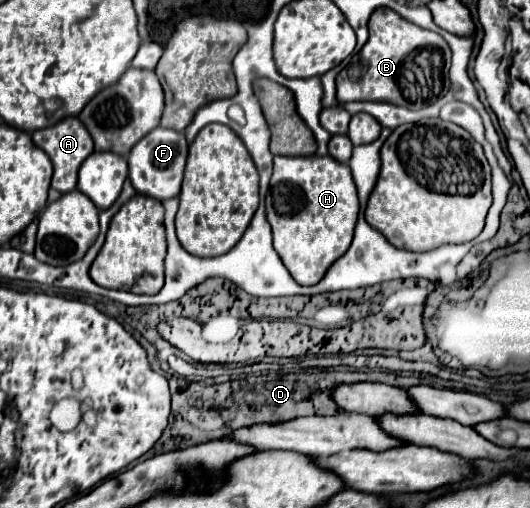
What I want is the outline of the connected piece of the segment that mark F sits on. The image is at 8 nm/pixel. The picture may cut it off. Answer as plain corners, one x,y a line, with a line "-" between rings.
157,127
151,133
147,133
129,153
127,163
129,163
129,179
135,187
137,193
155,197
159,201
171,199
179,195
181,189
181,179
183,179
183,169
185,169
185,159
187,159
187,139
181,131
175,129
163,129

